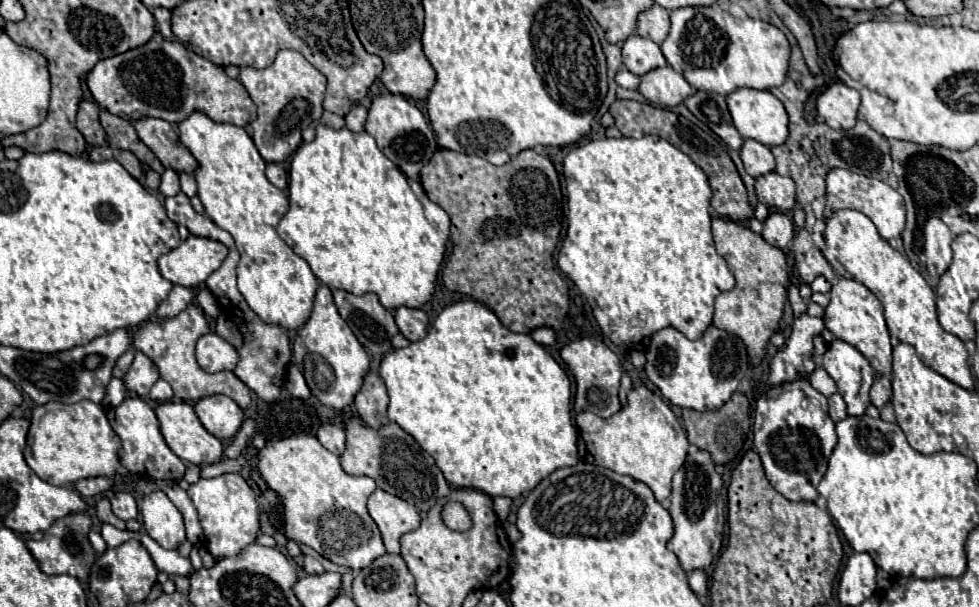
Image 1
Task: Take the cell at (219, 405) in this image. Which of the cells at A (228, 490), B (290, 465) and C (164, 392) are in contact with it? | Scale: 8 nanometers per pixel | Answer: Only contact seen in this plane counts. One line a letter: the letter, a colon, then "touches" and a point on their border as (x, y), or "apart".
A: apart
B: apart
C: apart

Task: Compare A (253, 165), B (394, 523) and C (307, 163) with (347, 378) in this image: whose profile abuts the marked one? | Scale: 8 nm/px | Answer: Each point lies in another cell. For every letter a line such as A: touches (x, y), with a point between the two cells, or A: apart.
A: touches (311, 308)
B: apart
C: touches (326, 285)

